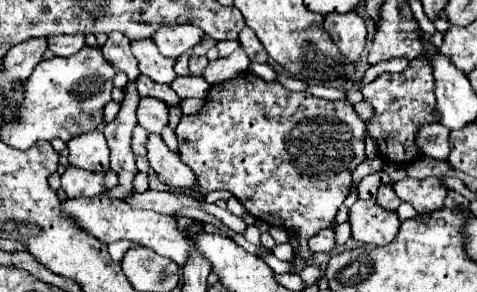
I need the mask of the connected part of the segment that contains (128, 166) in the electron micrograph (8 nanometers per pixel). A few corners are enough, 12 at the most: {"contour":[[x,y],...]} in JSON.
{"contour":[[129,81],[121,111],[103,129],[119,185],[125,199],[137,175],[131,131],[137,125],[137,83]]}

